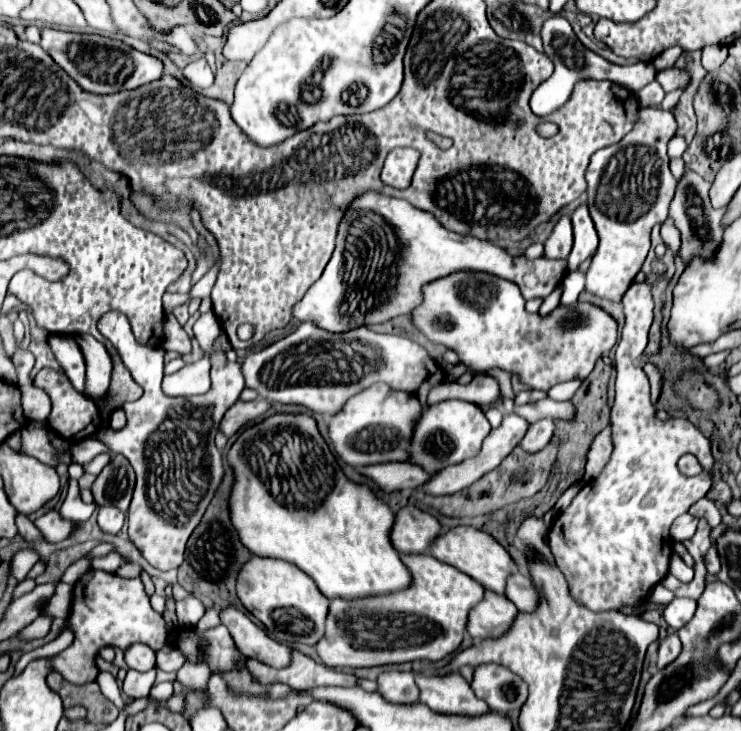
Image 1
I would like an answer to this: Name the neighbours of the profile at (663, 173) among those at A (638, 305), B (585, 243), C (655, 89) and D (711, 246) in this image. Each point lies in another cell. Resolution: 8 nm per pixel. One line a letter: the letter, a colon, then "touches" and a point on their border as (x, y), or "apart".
A: touches (626, 291)
B: touches (594, 226)
C: touches (650, 106)
D: touches (671, 200)

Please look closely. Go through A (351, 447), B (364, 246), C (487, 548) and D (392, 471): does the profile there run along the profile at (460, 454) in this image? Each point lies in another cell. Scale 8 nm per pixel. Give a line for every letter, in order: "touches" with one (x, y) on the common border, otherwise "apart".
A: touches (411, 433)
B: apart
C: apart
D: touches (418, 466)

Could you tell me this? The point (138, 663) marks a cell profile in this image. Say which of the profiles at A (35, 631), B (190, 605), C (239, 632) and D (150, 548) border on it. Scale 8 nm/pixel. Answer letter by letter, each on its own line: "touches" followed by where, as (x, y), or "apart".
A: apart
B: apart
C: apart
D: apart

